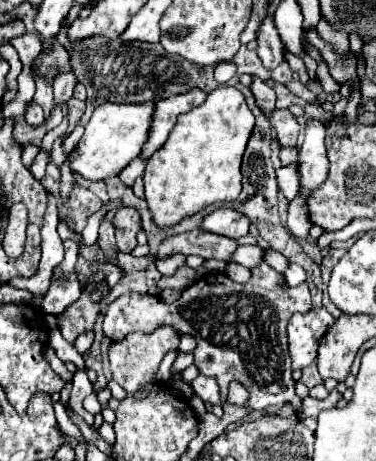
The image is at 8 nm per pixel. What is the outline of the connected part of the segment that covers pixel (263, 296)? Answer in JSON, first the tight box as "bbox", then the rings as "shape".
{"bbox":[103,263,311,409],"shape":[[[261,263],[257,265],[257,269],[251,271],[249,283],[235,283],[225,273],[207,273],[197,283],[187,287],[175,303],[163,303],[161,299],[153,295],[127,293],[109,305],[109,311],[103,321],[103,331],[111,341],[121,341],[131,331],[153,333],[153,329],[159,329],[161,325],[169,325],[177,329],[179,335],[193,335],[197,339],[195,365],[201,375],[217,379],[221,397],[227,397],[229,383],[237,381],[245,389],[249,389],[249,397],[261,397],[261,409],[269,405],[283,405],[283,403],[289,403],[293,397],[297,397],[293,389],[295,381],[291,379],[291,359],[289,359],[289,349],[287,349],[285,327],[291,315],[297,313],[297,309],[311,307],[311,295],[305,283],[301,283],[295,289],[279,287],[277,285],[279,275],[281,273],[271,269],[267,263]]]}

